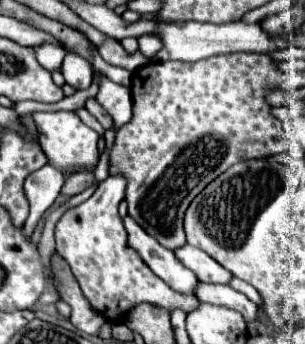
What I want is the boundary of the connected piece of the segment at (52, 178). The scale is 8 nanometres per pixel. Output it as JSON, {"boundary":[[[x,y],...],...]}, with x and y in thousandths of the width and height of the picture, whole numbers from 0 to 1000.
{"boundary":[[[144,480],[138,491],[85,515],[79,555],[98,590],[98,625],[85,637],[85,683],[105,683],[125,637],[197,567],[203,538],[210,538],[210,509],[190,503],[190,491],[177,491],[170,480]]]}

